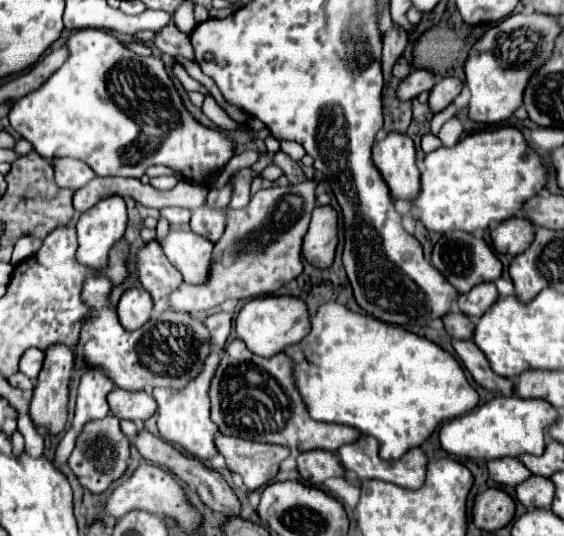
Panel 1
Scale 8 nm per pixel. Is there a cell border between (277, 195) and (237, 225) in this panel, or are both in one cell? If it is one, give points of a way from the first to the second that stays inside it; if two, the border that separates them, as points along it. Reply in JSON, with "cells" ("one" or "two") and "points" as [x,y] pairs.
{"cells":"one","points":[[243,225]]}

